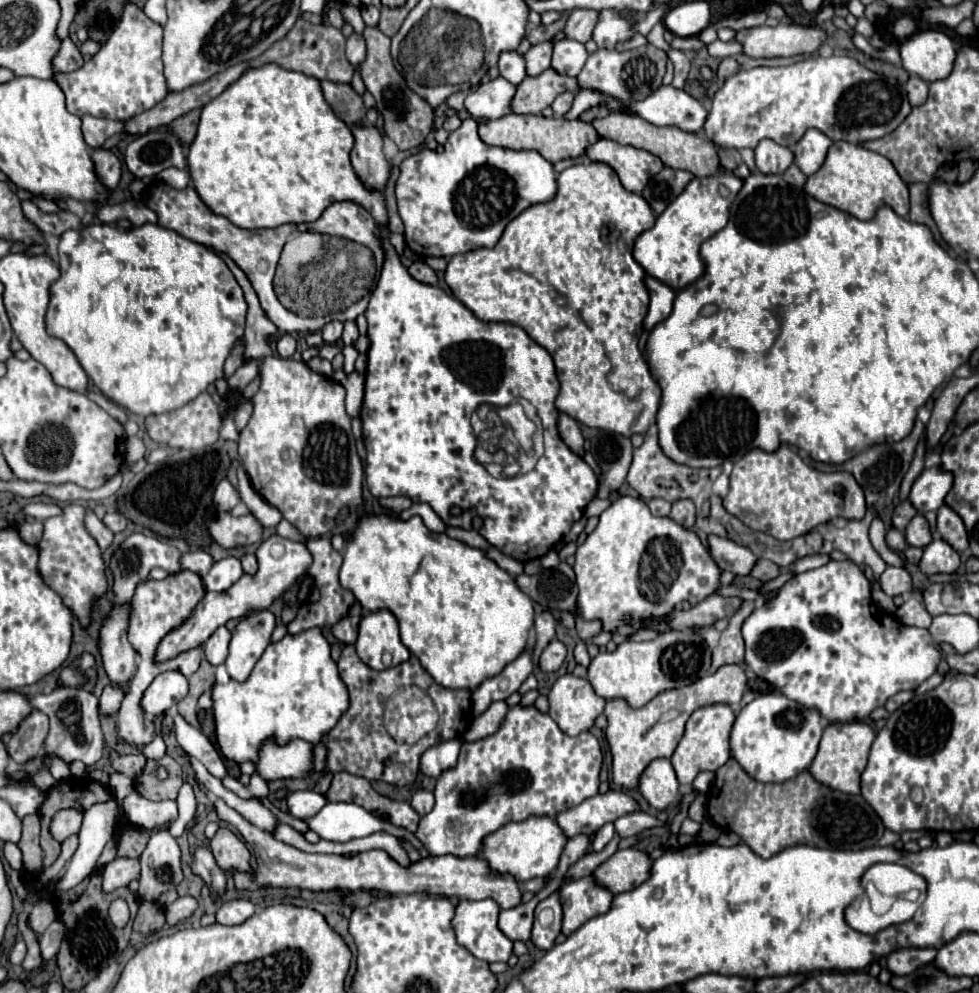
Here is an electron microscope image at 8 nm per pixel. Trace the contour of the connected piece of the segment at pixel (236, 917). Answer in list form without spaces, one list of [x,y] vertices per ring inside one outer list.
[[[234,899],[234,901],[226,901],[218,911],[216,911],[216,921],[222,925],[240,925],[246,919],[250,919],[254,915],[256,907],[252,901],[248,899]]]

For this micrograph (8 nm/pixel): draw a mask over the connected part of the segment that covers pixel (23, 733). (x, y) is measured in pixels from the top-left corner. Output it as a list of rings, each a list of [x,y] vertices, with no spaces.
[[[32,709],[32,713],[20,723],[20,727],[14,731],[12,739],[6,745],[10,757],[18,765],[22,765],[28,759],[40,755],[46,735],[48,735],[48,715],[38,709]]]

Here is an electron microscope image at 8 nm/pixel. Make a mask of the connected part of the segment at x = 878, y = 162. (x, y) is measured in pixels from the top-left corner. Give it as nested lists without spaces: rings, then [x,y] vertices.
[[[848,141],[832,143],[824,165],[808,177],[804,191],[826,205],[854,215],[856,219],[872,219],[882,205],[892,207],[900,217],[908,217],[910,209],[908,185],[902,181],[898,171],[894,171],[890,159]]]

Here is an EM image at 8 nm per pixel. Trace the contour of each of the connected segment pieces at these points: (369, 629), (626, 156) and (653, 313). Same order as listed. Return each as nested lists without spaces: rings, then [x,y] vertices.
[[[386,609],[376,613],[366,613],[362,617],[358,641],[354,647],[358,657],[376,671],[384,671],[384,663],[382,663],[384,651],[392,653],[394,665],[404,663],[410,657],[408,647],[400,641],[398,635],[398,621]]]
[[[600,139],[598,143],[590,145],[586,155],[592,157],[592,161],[608,163],[618,173],[622,185],[632,193],[642,193],[648,181],[664,167],[662,159],[656,155],[630,145],[620,145],[610,139]]]
[[[646,277],[646,287],[650,293],[650,307],[644,319],[644,329],[652,331],[654,325],[658,325],[662,319],[666,319],[666,315],[670,315],[670,307],[674,305],[676,293],[666,283],[654,277]]]

